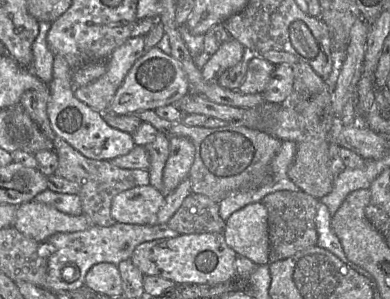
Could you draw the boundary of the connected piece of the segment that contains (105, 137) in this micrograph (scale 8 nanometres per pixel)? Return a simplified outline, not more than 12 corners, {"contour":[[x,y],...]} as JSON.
{"contour":[[54,56],[47,114],[84,156],[129,153],[133,135],[76,98],[72,69]]}

